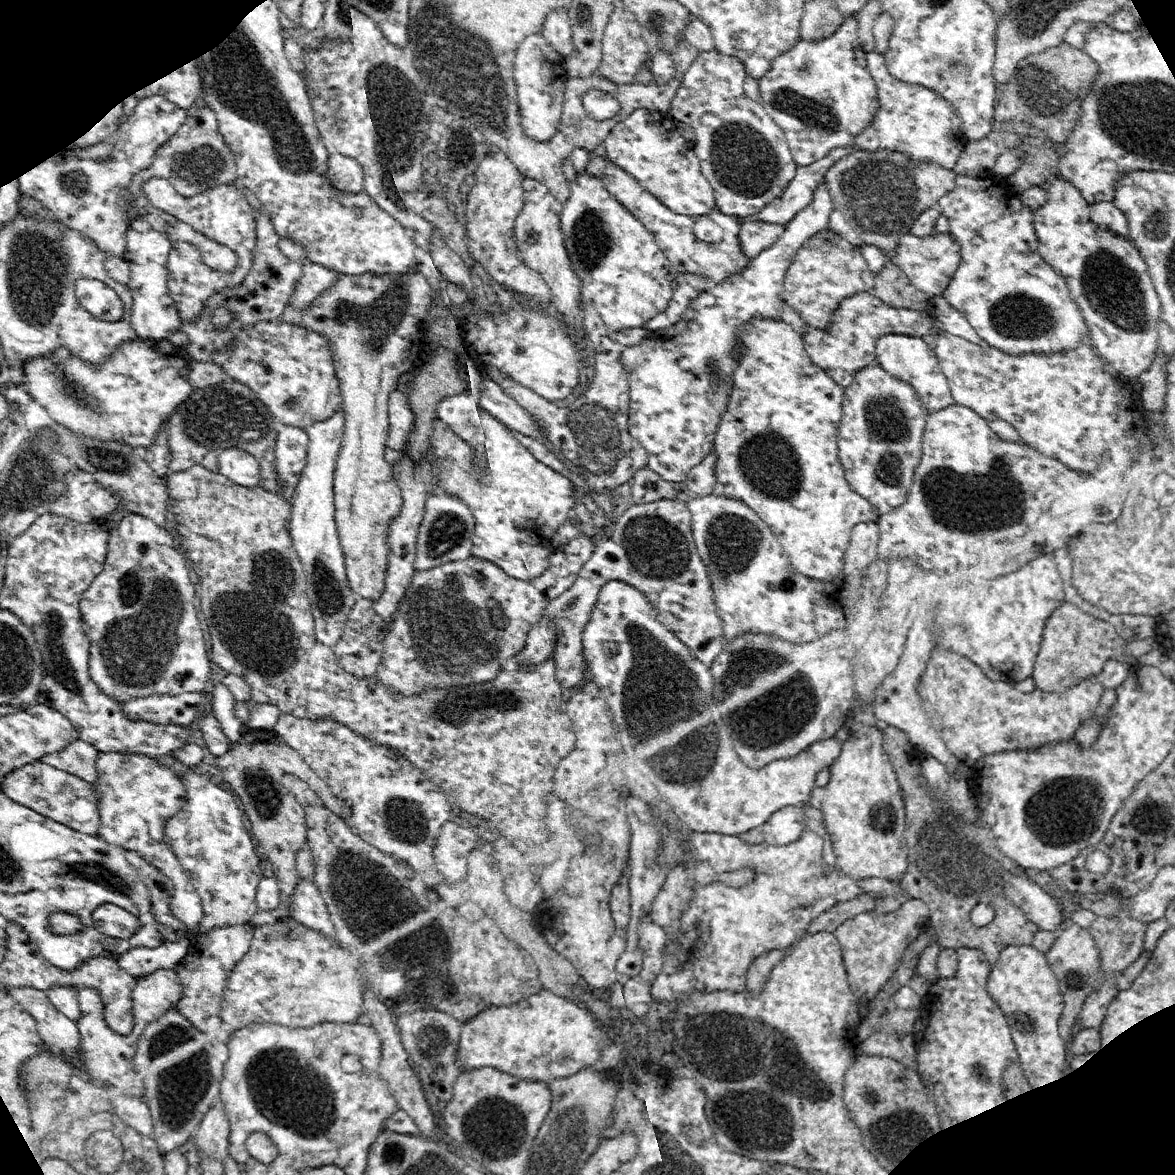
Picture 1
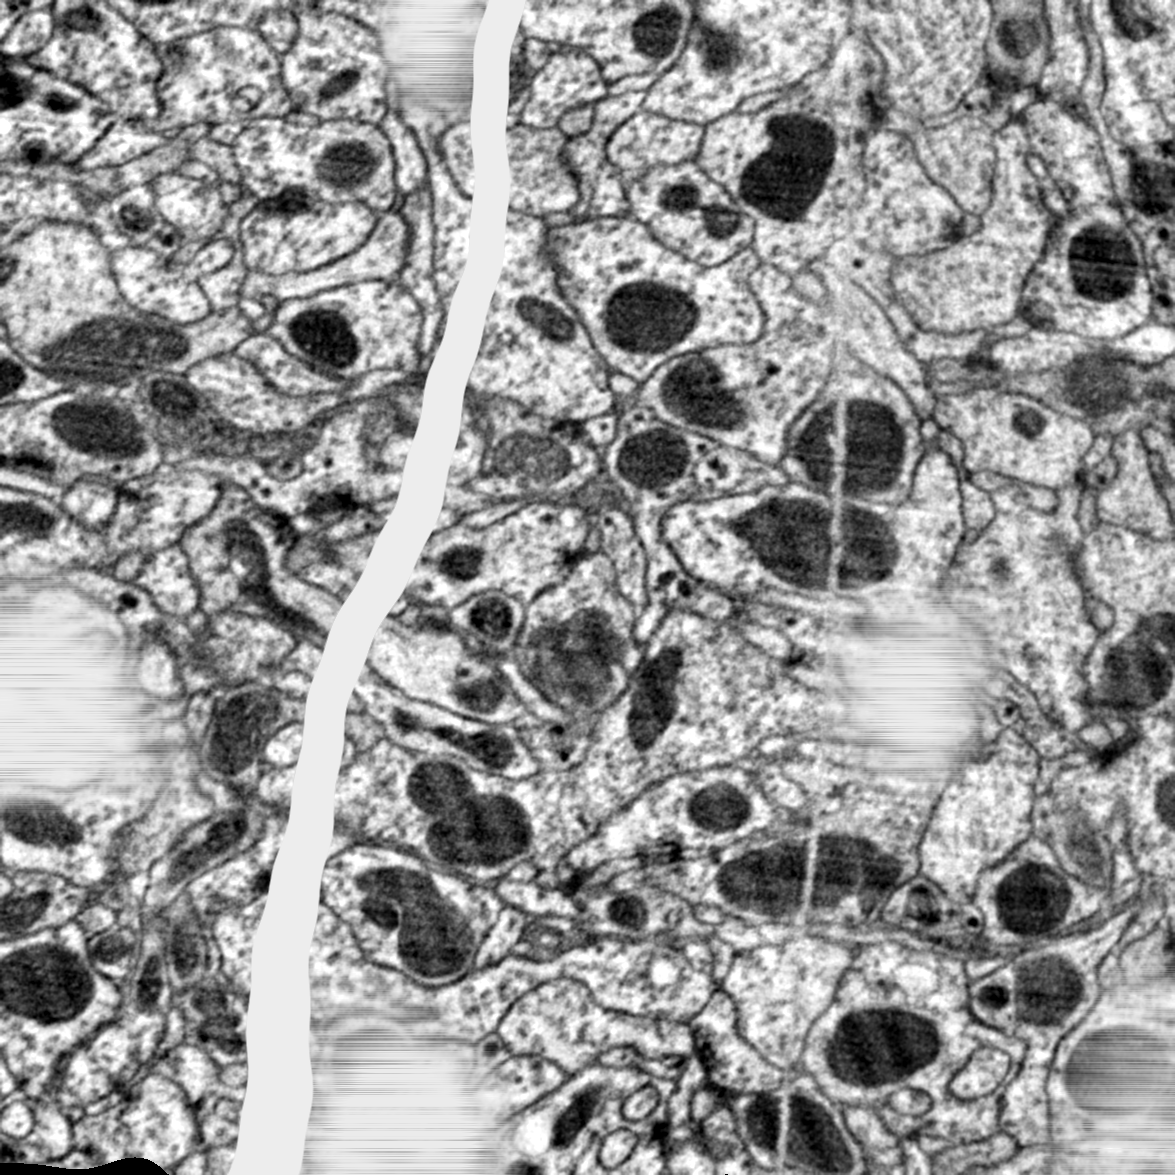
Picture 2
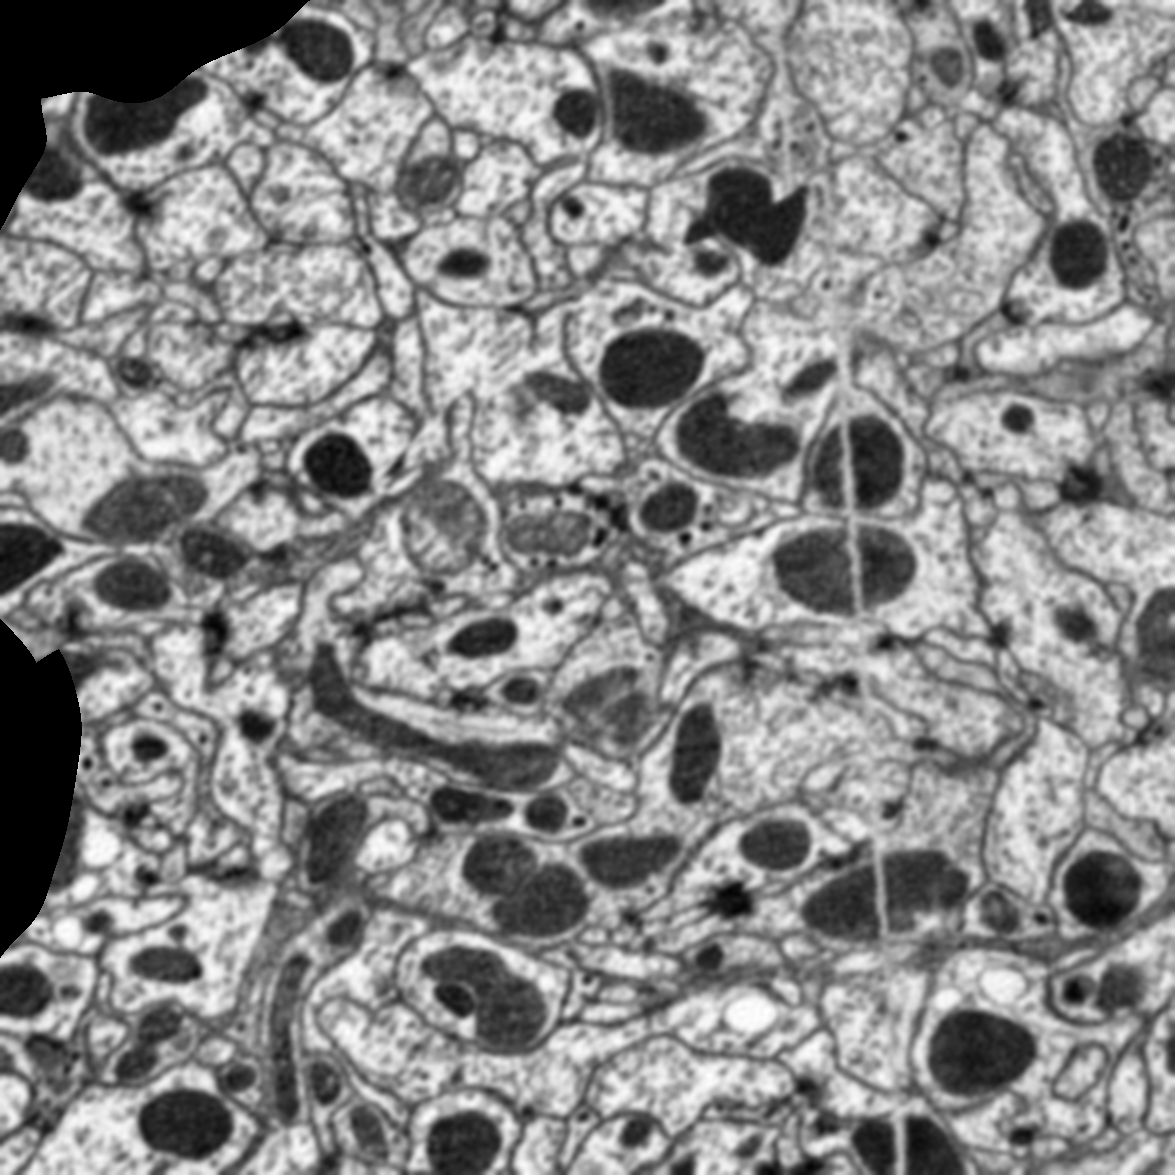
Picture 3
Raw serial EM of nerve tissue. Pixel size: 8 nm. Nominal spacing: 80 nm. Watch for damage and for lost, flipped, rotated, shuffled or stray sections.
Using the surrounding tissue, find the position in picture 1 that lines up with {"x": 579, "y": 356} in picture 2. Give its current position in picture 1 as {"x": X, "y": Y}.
{"x": 699, "y": 428}

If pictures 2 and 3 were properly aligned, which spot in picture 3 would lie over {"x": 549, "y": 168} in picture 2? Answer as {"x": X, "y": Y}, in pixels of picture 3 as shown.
{"x": 494, "y": 257}

